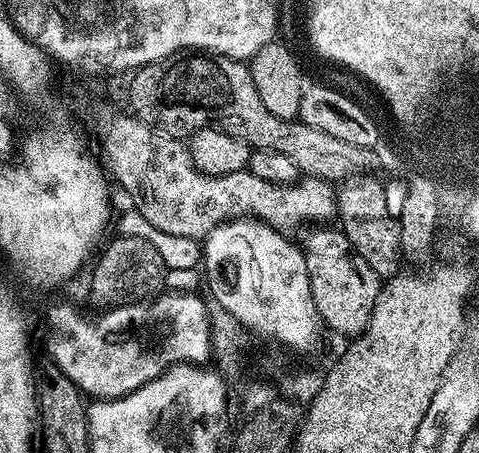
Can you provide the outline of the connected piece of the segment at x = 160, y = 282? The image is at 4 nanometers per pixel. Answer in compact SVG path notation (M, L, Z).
M124 233L118 234L118 239L111 239L100 248L92 264L94 267L93 276L89 279L89 299L97 306L96 310L103 312L112 307L148 303L150 299L162 294L166 290L167 270L155 245L143 237L127 236Z

